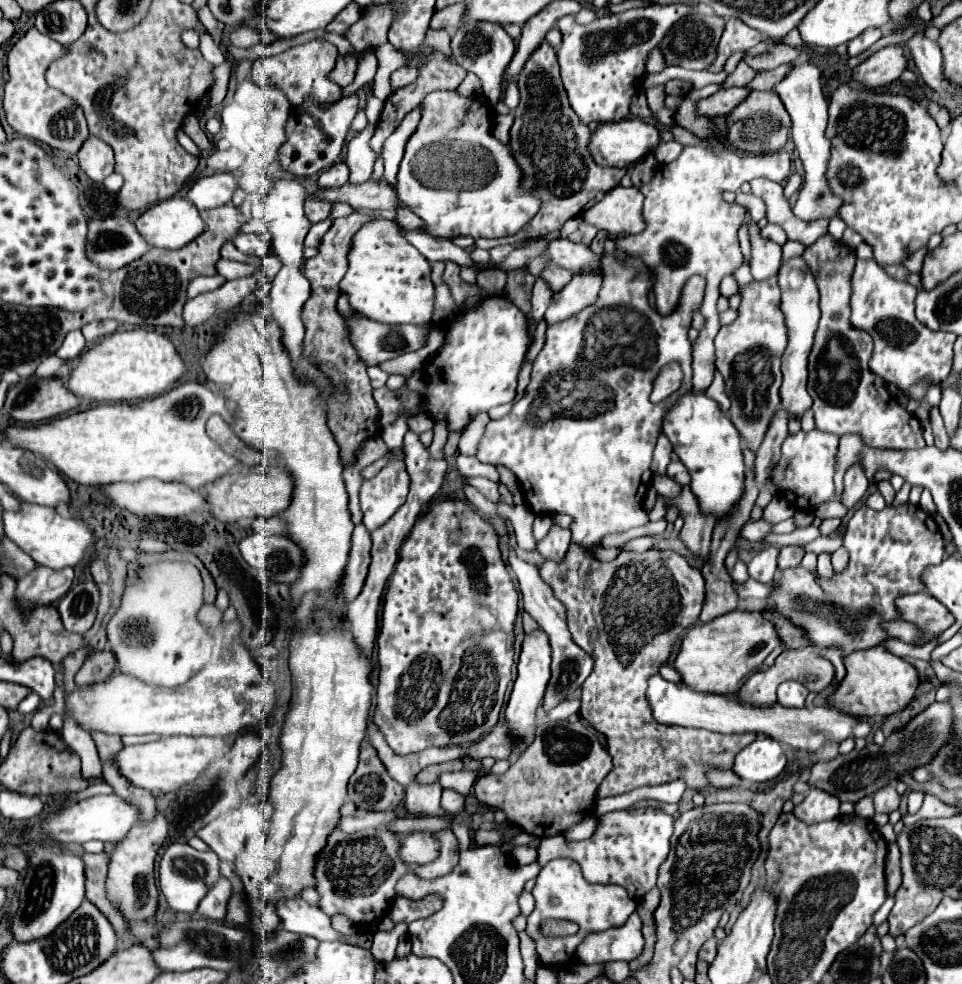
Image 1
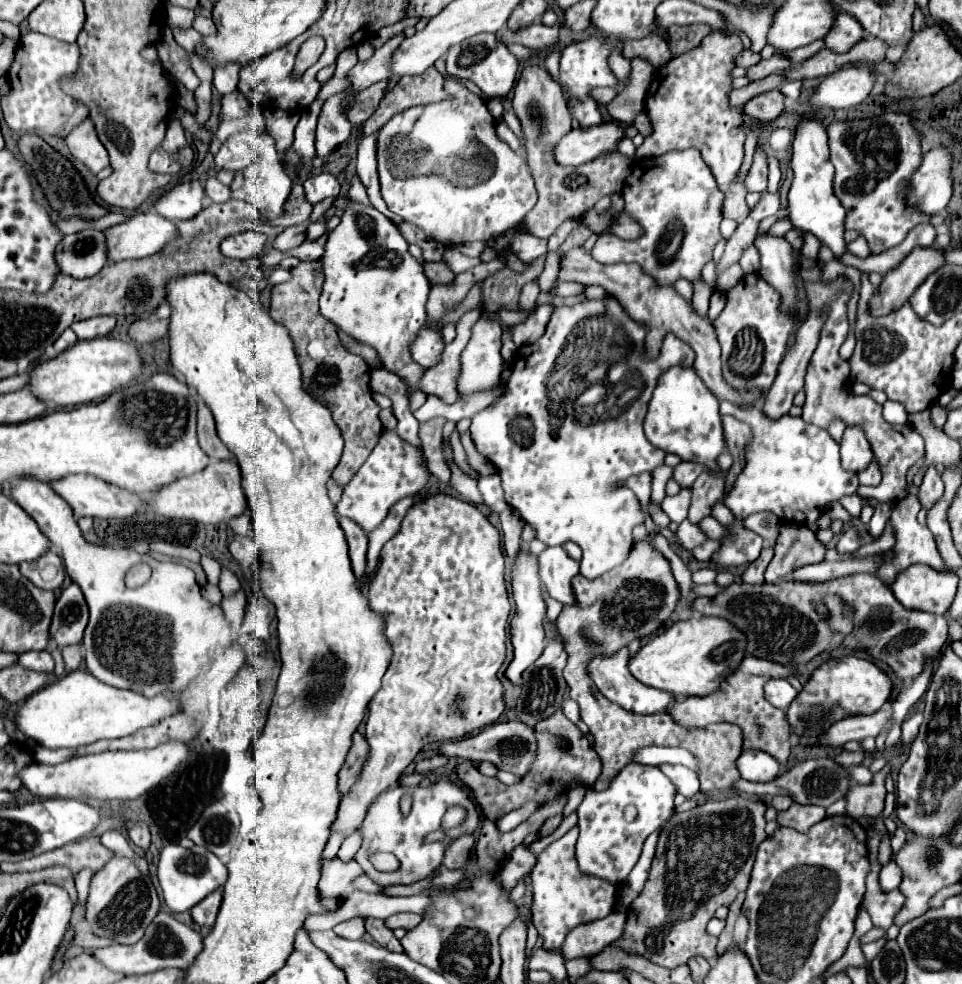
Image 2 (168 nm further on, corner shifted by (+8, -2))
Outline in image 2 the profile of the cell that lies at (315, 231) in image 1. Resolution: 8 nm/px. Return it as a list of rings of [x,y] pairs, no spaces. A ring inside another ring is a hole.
[[[296,225],[296,227],[288,227],[282,233],[278,233],[276,239],[268,247],[270,249],[278,249],[278,251],[288,251],[292,247],[298,247],[304,241],[306,241],[306,227],[304,225]]]

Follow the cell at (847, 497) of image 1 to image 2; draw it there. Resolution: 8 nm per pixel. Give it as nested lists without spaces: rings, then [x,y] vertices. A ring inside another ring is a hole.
[[[846,427],[840,441],[842,467],[852,473],[860,473],[872,459],[870,443],[862,431],[862,427]]]

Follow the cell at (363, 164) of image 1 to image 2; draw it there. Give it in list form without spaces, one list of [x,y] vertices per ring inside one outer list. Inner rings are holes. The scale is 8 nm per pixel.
[[[328,199],[328,201],[324,201],[324,203],[318,203],[314,209],[312,209],[312,215],[310,215],[310,223],[318,223],[318,221],[322,221],[322,217],[326,215],[326,211],[332,207],[332,201],[334,199]]]

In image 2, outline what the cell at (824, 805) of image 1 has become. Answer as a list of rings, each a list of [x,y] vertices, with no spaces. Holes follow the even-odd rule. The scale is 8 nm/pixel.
[[[792,803],[790,809],[778,813],[778,825],[792,827],[792,829],[804,833],[812,825],[816,825],[818,821],[822,821],[824,817],[826,817],[826,809],[824,807],[816,807],[816,805],[796,805],[796,803]]]

